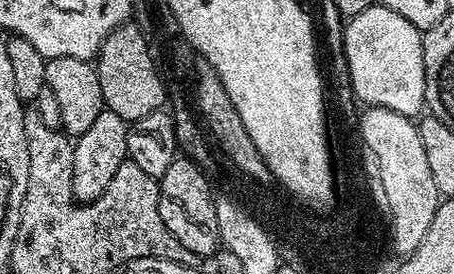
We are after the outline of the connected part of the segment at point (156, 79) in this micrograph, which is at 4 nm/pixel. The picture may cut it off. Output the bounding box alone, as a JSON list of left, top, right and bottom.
[95,21,166,121]

